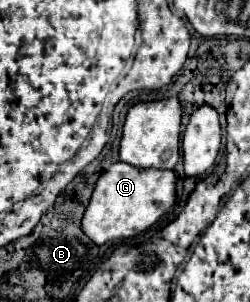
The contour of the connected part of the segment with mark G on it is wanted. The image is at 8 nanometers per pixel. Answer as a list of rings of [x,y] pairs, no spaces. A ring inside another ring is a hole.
[[[115,162],[107,172],[103,172],[95,184],[93,196],[89,200],[89,206],[83,214],[81,228],[83,232],[95,242],[105,244],[115,238],[131,238],[141,232],[145,232],[149,226],[153,226],[177,200],[177,176],[173,170],[159,170],[159,168],[137,168],[127,162]],[[155,202],[161,204],[161,208],[155,208]]]

